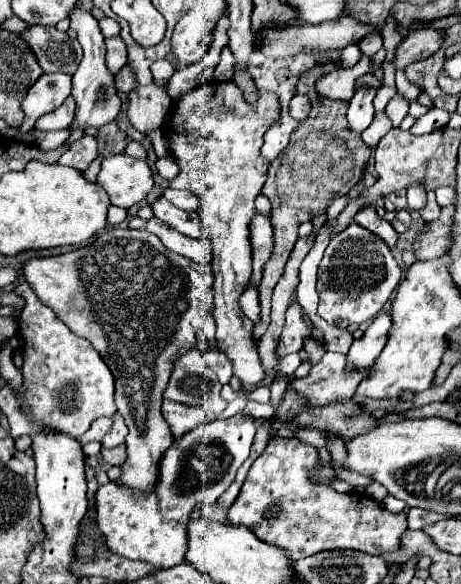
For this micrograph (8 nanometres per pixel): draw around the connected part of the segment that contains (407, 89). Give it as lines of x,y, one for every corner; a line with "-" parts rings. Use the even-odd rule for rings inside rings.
398,70
398,72
396,72
396,88
398,88
398,94
400,94
402,98
406,98
408,102
416,100
418,94
420,94
420,88
418,88
416,84
412,84
412,82
406,80
404,70

